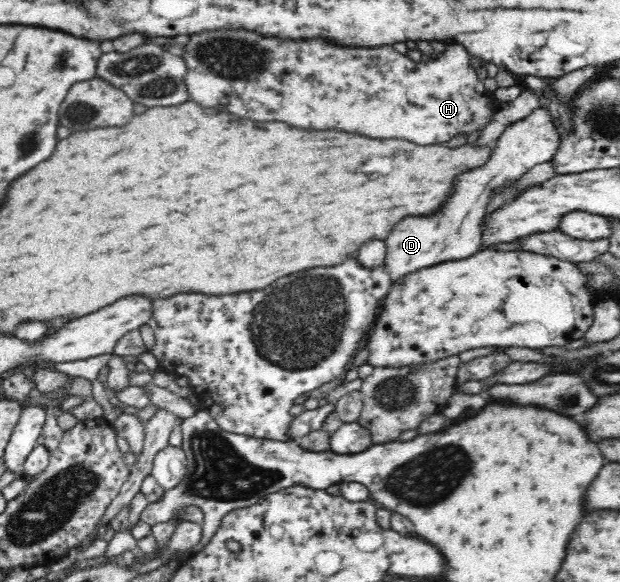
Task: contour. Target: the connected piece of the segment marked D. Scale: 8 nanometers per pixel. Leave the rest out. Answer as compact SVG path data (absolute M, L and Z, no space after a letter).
M540 105L525 118L513 122L497 140L497 146L491 152L491 158L475 170L459 174L455 180L455 192L447 202L441 206L439 212L431 216L411 216L403 218L391 234L387 236L387 258L385 266L393 282L403 278L405 274L417 272L425 266L435 266L447 260L461 260L473 256L481 250L481 220L485 208L493 198L493 190L505 186L507 182L519 180L527 170L537 164L552 162L559 152L563 135L556 127L557 118L554 118L548 105Z

